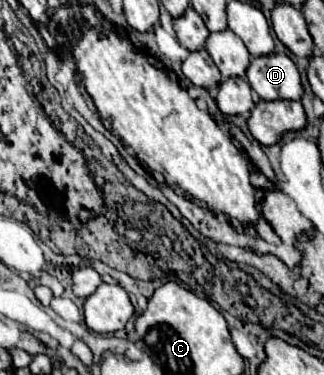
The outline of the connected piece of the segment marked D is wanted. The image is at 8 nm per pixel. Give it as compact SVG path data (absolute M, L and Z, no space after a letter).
M280 52L250 58L246 78L252 90L266 100L274 98L300 100L304 92L296 64L286 54Z

